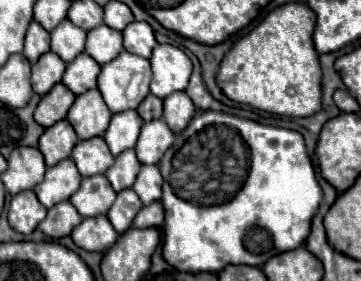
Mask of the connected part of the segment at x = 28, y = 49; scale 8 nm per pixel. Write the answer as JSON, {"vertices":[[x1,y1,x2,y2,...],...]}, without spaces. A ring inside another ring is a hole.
{"vertices":[[32,22,30,28,28,28,28,32,26,32,24,56,34,64,48,50,50,50,50,34,38,22]]}

